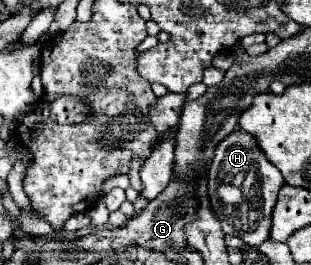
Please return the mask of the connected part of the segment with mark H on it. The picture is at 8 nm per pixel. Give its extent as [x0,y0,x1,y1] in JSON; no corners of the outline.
[207,129,283,245]

